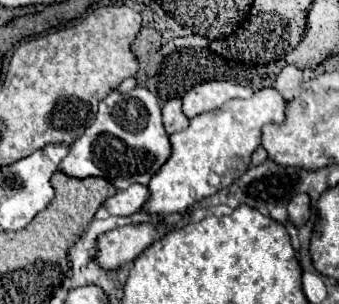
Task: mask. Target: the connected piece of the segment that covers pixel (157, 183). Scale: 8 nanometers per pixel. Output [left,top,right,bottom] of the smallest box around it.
[143,88,287,214]

